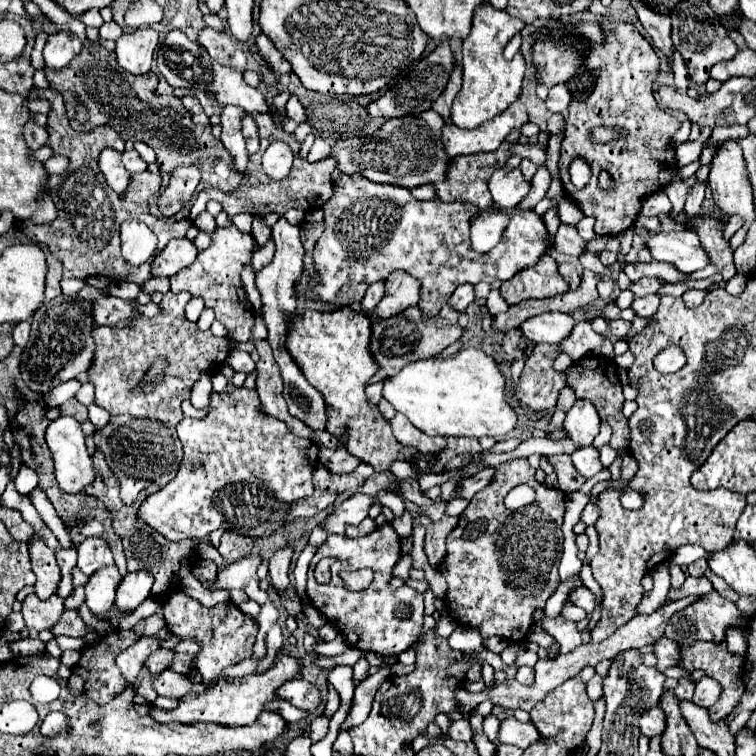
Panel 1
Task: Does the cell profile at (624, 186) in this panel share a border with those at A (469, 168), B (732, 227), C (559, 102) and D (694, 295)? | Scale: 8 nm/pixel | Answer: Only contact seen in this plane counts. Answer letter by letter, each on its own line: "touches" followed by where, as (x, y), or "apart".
A: apart
B: apart
C: touches (567, 107)
D: apart

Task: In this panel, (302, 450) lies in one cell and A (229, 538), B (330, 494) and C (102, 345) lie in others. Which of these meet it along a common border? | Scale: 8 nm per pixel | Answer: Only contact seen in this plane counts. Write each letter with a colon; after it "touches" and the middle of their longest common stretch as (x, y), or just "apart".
A: touches (239, 533)
B: touches (312, 483)
C: touches (182, 454)

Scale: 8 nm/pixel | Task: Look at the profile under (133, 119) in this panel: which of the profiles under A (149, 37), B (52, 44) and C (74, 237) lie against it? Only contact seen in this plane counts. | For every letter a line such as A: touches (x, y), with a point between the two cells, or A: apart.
A: touches (126, 70)
B: touches (68, 64)
C: touches (93, 127)

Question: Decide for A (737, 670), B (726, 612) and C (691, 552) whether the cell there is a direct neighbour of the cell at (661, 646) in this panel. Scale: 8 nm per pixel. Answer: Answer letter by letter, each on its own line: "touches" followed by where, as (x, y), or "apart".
A: touches (679, 654)
B: touches (672, 639)
C: apart

